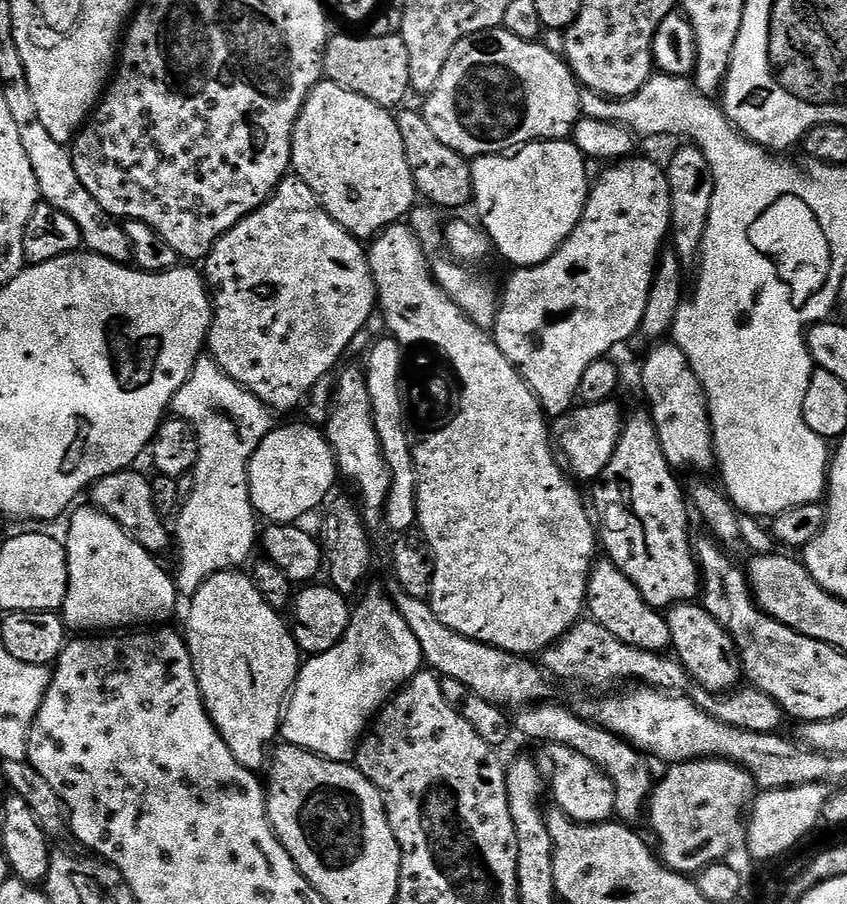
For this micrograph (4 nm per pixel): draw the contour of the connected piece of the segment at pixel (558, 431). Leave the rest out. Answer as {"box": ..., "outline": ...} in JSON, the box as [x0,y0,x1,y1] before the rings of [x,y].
{"box":[551,399,626,482],"outline":[[[611,399],[597,404],[580,404],[573,407],[568,415],[557,416],[551,421],[551,439],[566,464],[566,459],[568,459],[567,467],[577,481],[595,482],[599,480],[602,470],[606,470],[610,458],[614,458],[618,438],[626,423],[625,413],[620,413],[620,408],[616,403],[615,399]]]}

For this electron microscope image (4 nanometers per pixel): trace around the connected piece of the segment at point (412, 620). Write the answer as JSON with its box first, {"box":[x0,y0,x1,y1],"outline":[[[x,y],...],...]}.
{"box":[386,578,553,706],"outline":[[[394,578],[389,579],[386,592],[395,603],[399,614],[405,619],[406,626],[413,631],[414,638],[418,639],[427,667],[443,679],[462,682],[462,686],[470,686],[470,690],[474,690],[474,694],[501,706],[509,706],[508,704],[527,706],[553,699],[553,681],[545,675],[539,663],[531,664],[533,662],[531,659],[516,656],[512,652],[483,644],[477,640],[471,640],[458,634],[457,631],[450,630],[434,614],[429,601],[406,594],[402,590],[401,584]]]}

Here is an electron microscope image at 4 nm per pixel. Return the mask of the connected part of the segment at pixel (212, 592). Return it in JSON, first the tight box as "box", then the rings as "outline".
{"box":[186,570,302,773],"outline":[[[225,570],[222,572],[213,572],[207,580],[202,582],[202,586],[193,596],[190,597],[188,608],[188,632],[186,631],[186,639],[188,641],[188,649],[192,655],[192,665],[196,671],[196,681],[200,687],[200,693],[204,699],[204,709],[208,711],[208,717],[211,718],[213,726],[218,730],[218,734],[226,742],[226,746],[230,746],[230,754],[234,754],[234,758],[243,768],[249,768],[252,772],[259,773],[265,767],[266,761],[270,756],[270,745],[280,736],[280,721],[284,715],[286,701],[296,685],[296,676],[300,672],[302,663],[302,653],[296,644],[296,640],[292,637],[292,629],[286,623],[279,611],[266,602],[266,598],[262,598],[262,594],[256,589],[256,583],[253,582],[251,575],[240,573],[240,570]]]}

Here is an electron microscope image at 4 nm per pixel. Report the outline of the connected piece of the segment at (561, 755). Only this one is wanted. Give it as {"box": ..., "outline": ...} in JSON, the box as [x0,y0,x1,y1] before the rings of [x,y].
{"box":[538,744,616,824],"outline":[[[546,744],[539,750],[541,751],[540,756],[538,755],[540,770],[545,777],[552,776],[552,796],[556,799],[555,807],[559,811],[569,816],[571,820],[577,820],[580,824],[607,824],[616,816],[614,782],[610,782],[606,773],[598,766],[594,766],[590,758],[582,758],[578,750],[570,750],[561,744]]]}

